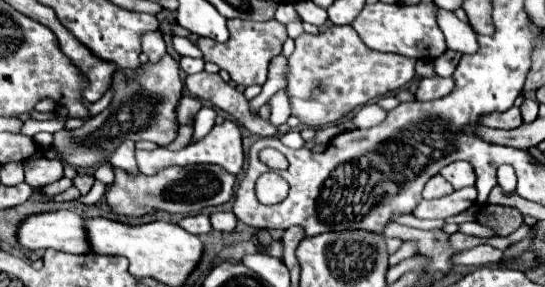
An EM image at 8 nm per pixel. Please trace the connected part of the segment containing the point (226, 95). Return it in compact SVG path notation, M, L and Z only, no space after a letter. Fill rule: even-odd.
M201 71L201 73L195 73L195 75L187 75L185 89L193 97L199 97L201 101L211 101L211 105L215 105L217 109L229 113L243 127L247 127L249 131L253 131L261 137L275 137L279 133L275 125L271 125L269 121L265 121L261 117L255 117L249 111L249 103L243 97L243 93L239 93L235 87L225 83L219 77L219 73ZM199 79L201 79L201 83L199 83Z

